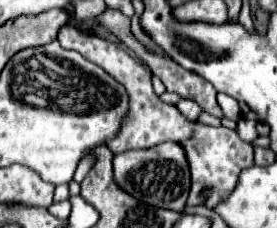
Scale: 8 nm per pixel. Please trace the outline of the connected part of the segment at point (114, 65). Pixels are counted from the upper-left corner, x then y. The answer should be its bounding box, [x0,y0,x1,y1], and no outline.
[58,24,254,208]

